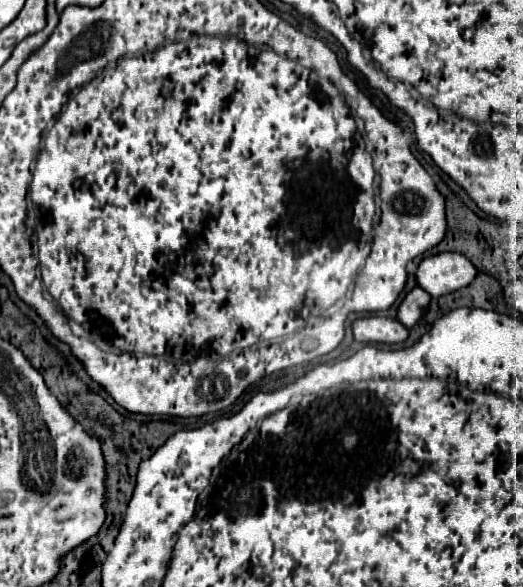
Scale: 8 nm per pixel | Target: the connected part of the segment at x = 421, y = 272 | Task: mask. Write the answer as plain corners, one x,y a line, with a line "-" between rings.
444,252
438,256
424,258
416,270
416,278
418,284
432,298
440,298
464,286
470,286
476,278
476,268
466,256

